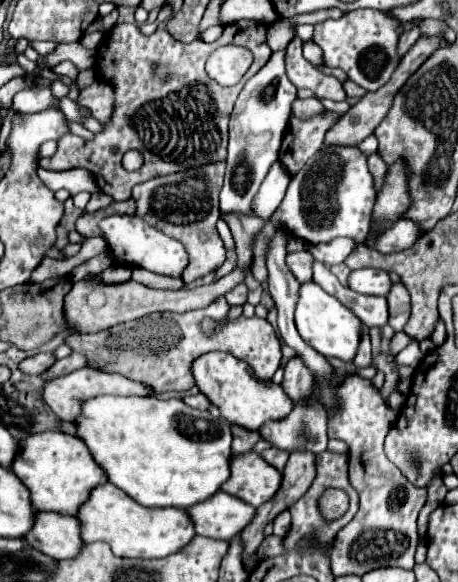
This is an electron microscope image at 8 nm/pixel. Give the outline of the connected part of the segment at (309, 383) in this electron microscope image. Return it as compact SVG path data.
M290 358L284 368L284 392L292 398L292 402L310 402L314 396L314 378L308 368L304 368L300 358Z

